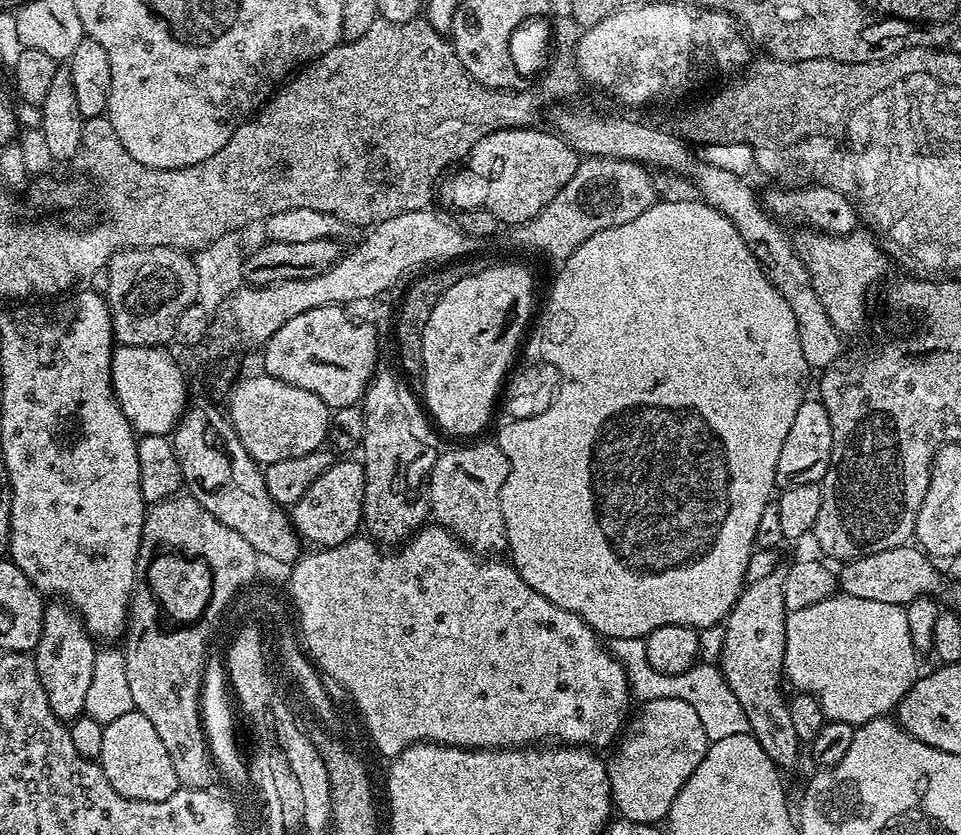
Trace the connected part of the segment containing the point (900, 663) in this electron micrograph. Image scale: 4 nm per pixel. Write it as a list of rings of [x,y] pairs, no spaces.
[[[833,594],[825,598],[822,602],[814,602],[802,610],[788,612],[786,616],[784,674],[787,683],[792,683],[796,687],[795,691],[797,693],[808,693],[816,699],[829,721],[837,720],[838,722],[859,726],[879,716],[888,716],[891,713],[891,708],[893,711],[899,705],[900,699],[907,694],[912,683],[918,678],[918,671],[916,672],[916,657],[918,657],[918,651],[914,646],[914,642],[911,641],[909,623],[907,622],[907,610],[905,605],[902,604],[870,602],[870,598],[854,598],[853,596],[845,596],[843,594]]]

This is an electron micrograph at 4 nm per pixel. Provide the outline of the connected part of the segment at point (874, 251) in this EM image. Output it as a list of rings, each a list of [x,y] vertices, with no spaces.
[[[819,230],[806,231],[808,232],[800,232],[794,236],[794,247],[801,262],[808,267],[812,285],[818,298],[822,298],[822,306],[826,306],[830,322],[841,334],[862,327],[868,291],[888,272],[890,260],[885,249],[871,235],[860,230],[848,235],[832,235]]]

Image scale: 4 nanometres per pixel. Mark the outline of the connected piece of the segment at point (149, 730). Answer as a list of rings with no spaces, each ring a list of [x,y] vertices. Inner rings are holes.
[[[135,710],[104,725],[102,754],[98,763],[110,786],[131,800],[162,802],[181,787],[178,775],[174,774],[170,754],[166,754],[166,746],[162,738],[158,738],[158,730],[154,730],[148,719]]]

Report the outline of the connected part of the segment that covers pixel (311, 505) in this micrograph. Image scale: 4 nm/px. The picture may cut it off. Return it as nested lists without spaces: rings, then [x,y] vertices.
[[[340,458],[337,459],[328,469],[326,474],[322,474],[322,478],[318,478],[318,482],[314,482],[306,490],[306,494],[302,494],[302,498],[298,498],[298,502],[291,505],[290,519],[297,532],[305,541],[308,540],[319,546],[320,548],[333,548],[336,544],[341,544],[352,539],[361,531],[362,521],[364,518],[364,465],[356,458]]]

